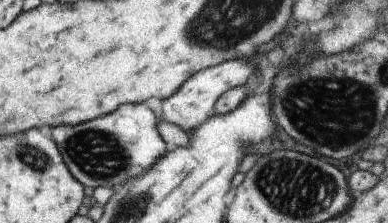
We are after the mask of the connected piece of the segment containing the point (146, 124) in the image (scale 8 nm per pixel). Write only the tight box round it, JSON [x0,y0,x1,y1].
[52,103,169,189]

